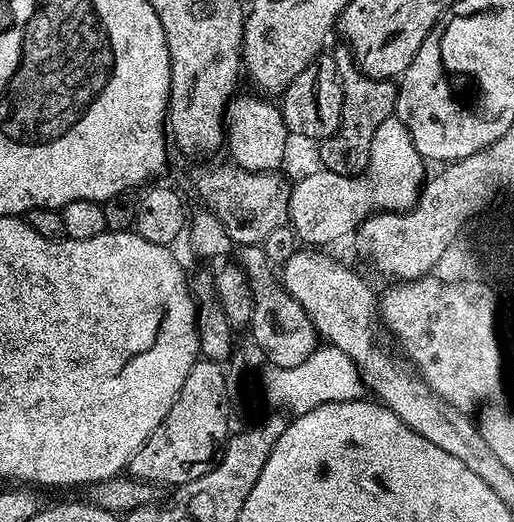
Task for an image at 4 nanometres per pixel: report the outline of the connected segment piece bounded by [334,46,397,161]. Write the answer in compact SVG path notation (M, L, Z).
M340 46L340 49L335 49L334 55L336 69L340 75L342 94L344 95L338 141L340 140L345 154L350 159L363 161L370 150L375 130L381 126L382 122L393 116L396 111L397 85L392 80L375 80L360 71L347 47Z

